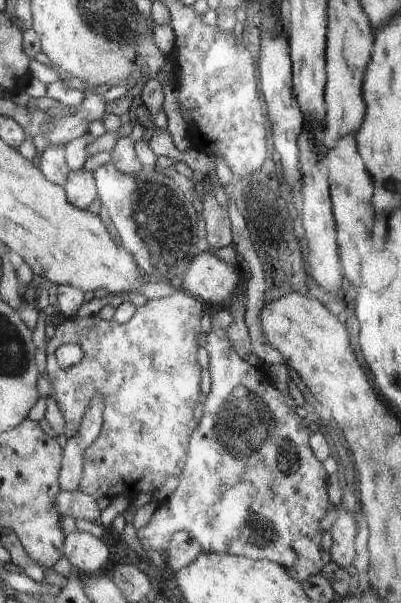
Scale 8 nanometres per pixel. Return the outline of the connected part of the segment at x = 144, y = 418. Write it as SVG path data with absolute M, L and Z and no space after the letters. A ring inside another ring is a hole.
M178 288L176 293L169 295L169 297L163 297L163 299L149 299L143 307L137 307L135 313L127 323L115 323L115 321L106 321L105 319L99 319L97 314L93 314L89 317L79 318L77 316L65 319L57 328L54 338L47 344L48 354L48 366L47 366L47 379L51 381L50 397L55 399L59 409L62 411L65 417L66 423L66 436L68 440L72 440L77 435L77 430L80 427L81 419L85 409L89 407L89 401L101 393L103 397L103 429L101 429L100 437L97 437L96 441L93 441L85 453L83 453L83 473L81 473L81 481L79 481L79 487L77 490L89 497L93 497L95 501L109 495L112 499L117 495L122 495L128 498L130 501L134 499L139 493L155 492L159 489L161 483L168 477L178 477L181 471L184 470L185 461L188 459L188 444L193 431L197 428L197 421L193 417L193 411L195 407L201 403L201 399L206 399L201 393L201 387L199 387L199 381L201 381L201 367L197 363L197 335L201 333L202 327L199 323L201 315L203 315L203 305L201 300L197 300L191 294L184 291L182 288ZM65 343L77 343L81 346L83 351L83 361L78 365L67 367L63 363L62 350Z

